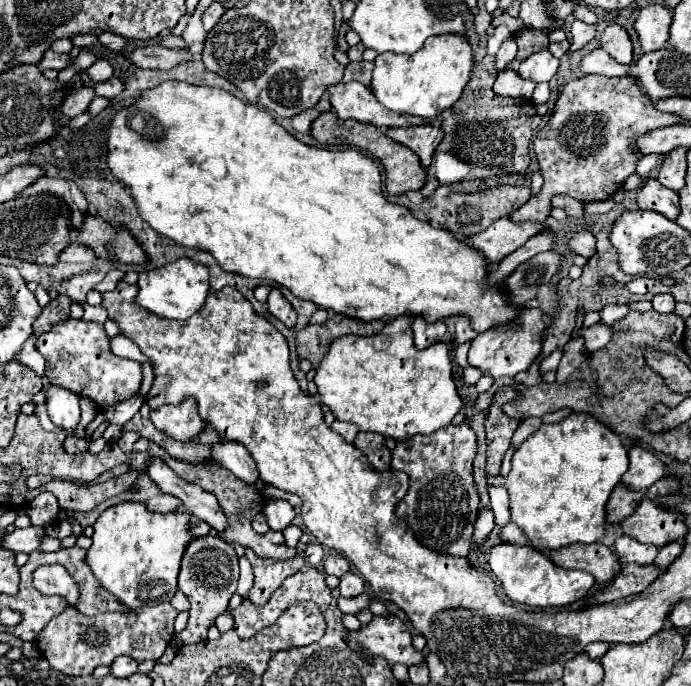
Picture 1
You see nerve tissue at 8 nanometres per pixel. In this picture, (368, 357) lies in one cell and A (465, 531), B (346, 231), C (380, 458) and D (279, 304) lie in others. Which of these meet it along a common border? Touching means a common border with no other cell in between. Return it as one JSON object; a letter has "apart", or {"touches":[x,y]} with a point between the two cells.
{"A":{"touches":[424,434]},"B":{"touches":[403,315]},"C":{"touches":[374,432]},"D":"apart"}

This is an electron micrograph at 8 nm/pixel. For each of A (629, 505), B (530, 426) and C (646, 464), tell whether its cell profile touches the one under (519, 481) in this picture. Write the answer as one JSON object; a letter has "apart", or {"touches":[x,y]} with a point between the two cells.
{"A":{"touches":[607,502]},"B":{"touches":[529,436]},"C":{"touches":[628,466]}}

